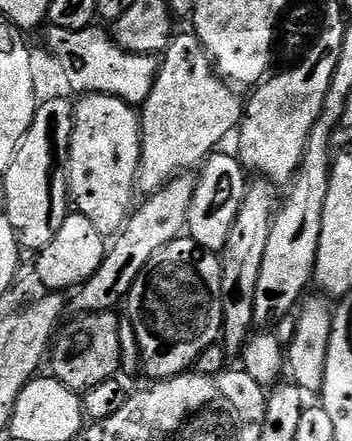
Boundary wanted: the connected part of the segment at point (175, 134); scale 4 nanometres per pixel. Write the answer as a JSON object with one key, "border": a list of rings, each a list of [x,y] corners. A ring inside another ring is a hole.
{"border":[[[192,31],[179,32],[160,57],[155,86],[151,86],[151,94],[139,108],[141,168],[137,171],[137,188],[145,194],[159,191],[174,176],[188,173],[193,170],[189,168],[196,169],[208,160],[242,119],[243,100],[215,74],[200,40]]]}

